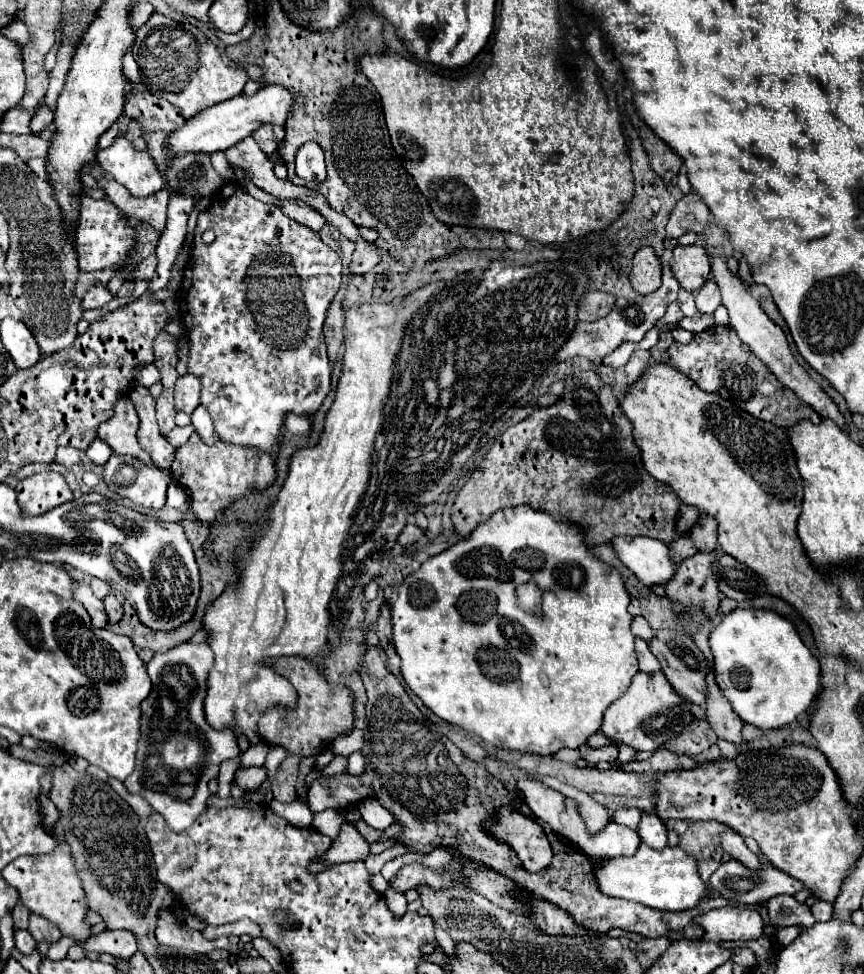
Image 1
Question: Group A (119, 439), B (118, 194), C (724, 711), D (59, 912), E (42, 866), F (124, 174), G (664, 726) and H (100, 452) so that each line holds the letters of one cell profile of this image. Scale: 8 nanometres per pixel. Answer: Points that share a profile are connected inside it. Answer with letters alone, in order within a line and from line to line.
A
B
C
D E
F
G
H

